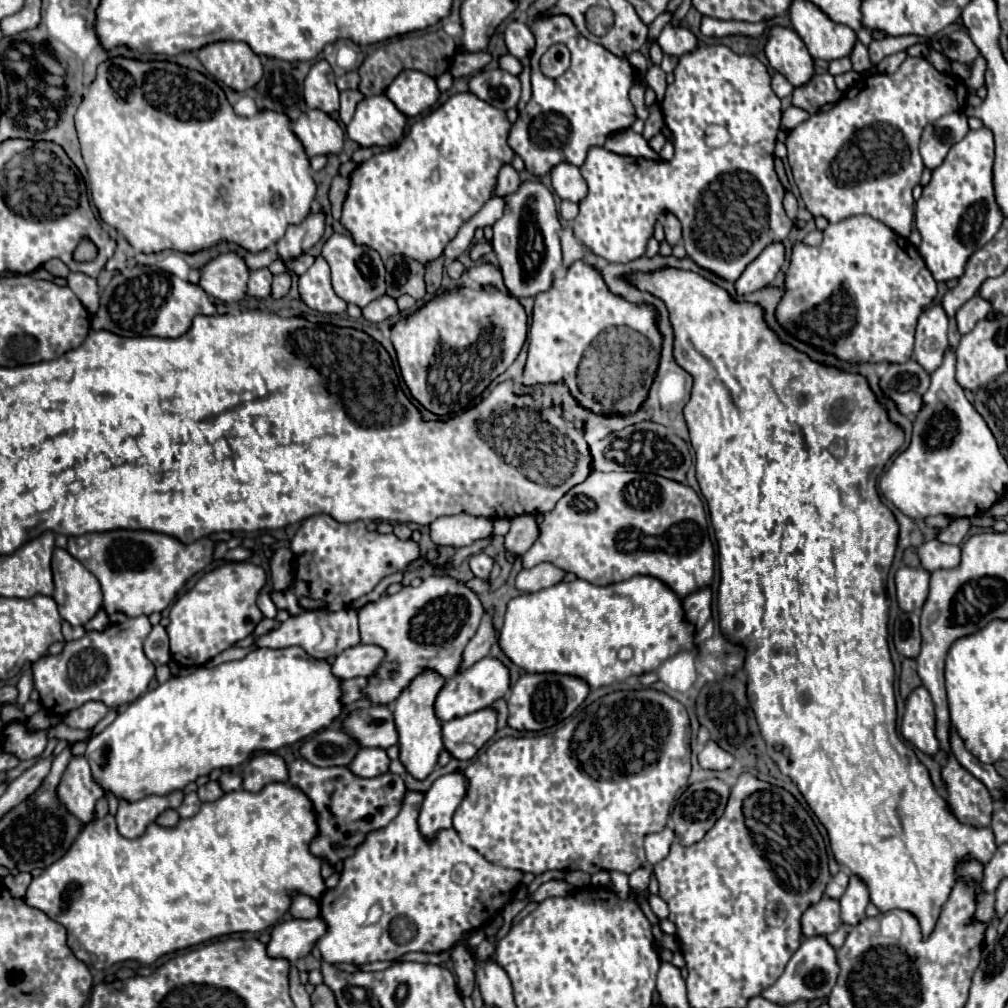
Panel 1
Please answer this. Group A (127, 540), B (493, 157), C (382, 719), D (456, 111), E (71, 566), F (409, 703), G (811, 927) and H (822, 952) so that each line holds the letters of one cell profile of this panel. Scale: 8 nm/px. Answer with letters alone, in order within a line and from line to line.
A
B D
C
E
F
G
H

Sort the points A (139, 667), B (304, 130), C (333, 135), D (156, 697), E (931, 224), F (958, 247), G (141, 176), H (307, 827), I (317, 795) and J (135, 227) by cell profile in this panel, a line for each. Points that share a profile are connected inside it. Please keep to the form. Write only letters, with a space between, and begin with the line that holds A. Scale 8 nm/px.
A
B C
D
E F
G J
H
I

